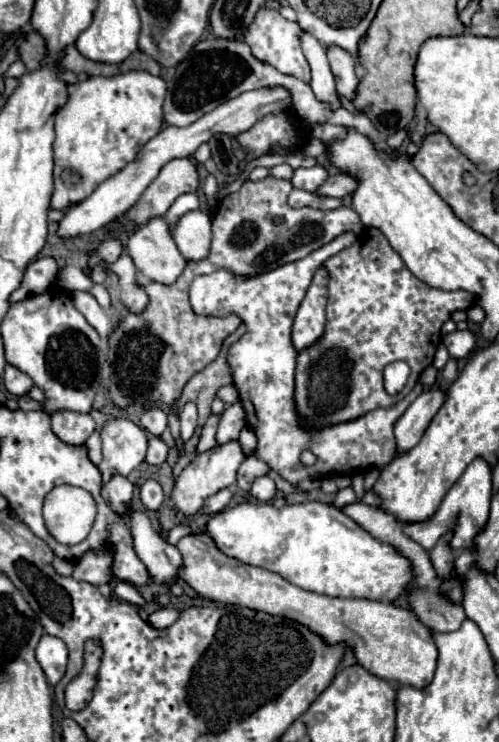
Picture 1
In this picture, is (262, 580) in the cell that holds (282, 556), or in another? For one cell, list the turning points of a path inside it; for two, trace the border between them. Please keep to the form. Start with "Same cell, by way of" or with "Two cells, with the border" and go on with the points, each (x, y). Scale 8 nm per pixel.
Two cells, with the border (231, 557), (239, 559), (242, 563), (255, 565), (256, 567), (262, 567), (262, 569), (278, 573), (288, 583), (306, 590)

